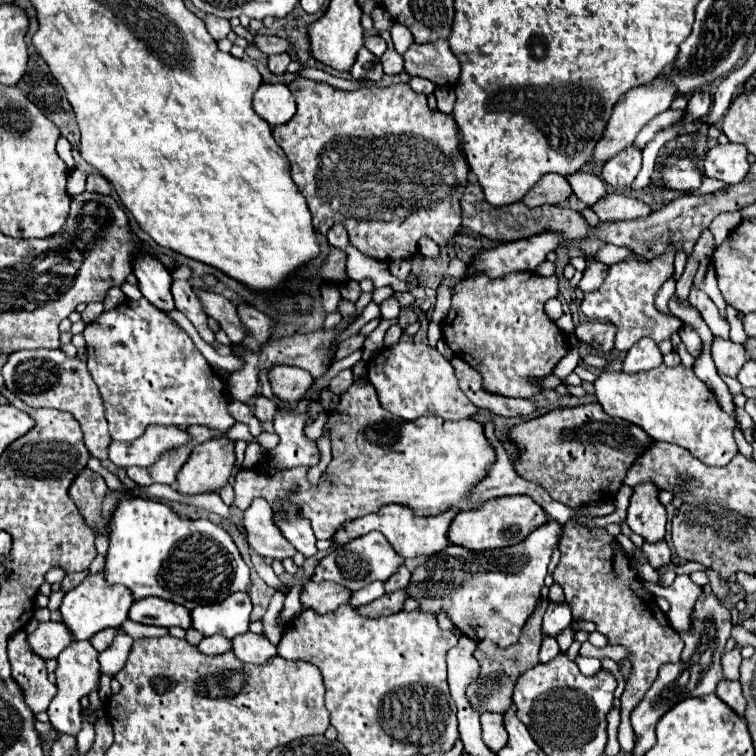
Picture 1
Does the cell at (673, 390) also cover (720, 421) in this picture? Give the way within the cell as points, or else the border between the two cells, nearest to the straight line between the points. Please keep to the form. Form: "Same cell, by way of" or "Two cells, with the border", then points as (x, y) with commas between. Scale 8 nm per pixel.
Same cell, by way of (691, 414)

